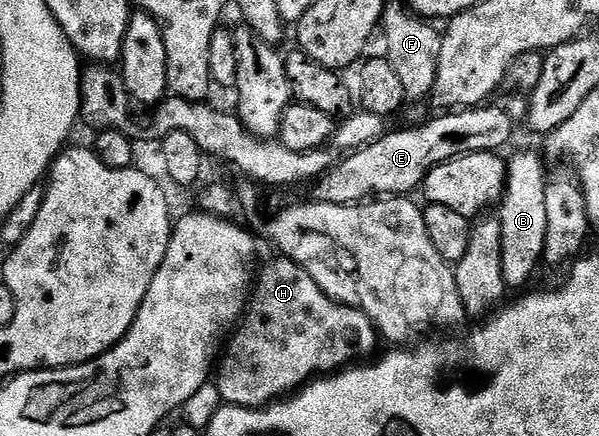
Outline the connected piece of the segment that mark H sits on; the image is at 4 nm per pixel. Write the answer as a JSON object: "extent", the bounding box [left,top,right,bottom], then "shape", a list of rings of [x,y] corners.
{"extent":[217,256,381,408],"shape":[[[275,256],[262,270],[263,267],[254,279],[249,305],[222,351],[223,363],[219,366],[217,385],[226,405],[252,408],[266,406],[290,395],[308,380],[324,372],[338,371],[356,360],[370,359],[376,353],[375,345],[381,342],[381,338],[369,316],[365,316],[365,312],[357,308],[325,296],[325,292],[317,288],[313,276],[309,276],[305,268],[301,268],[290,258]]]}

